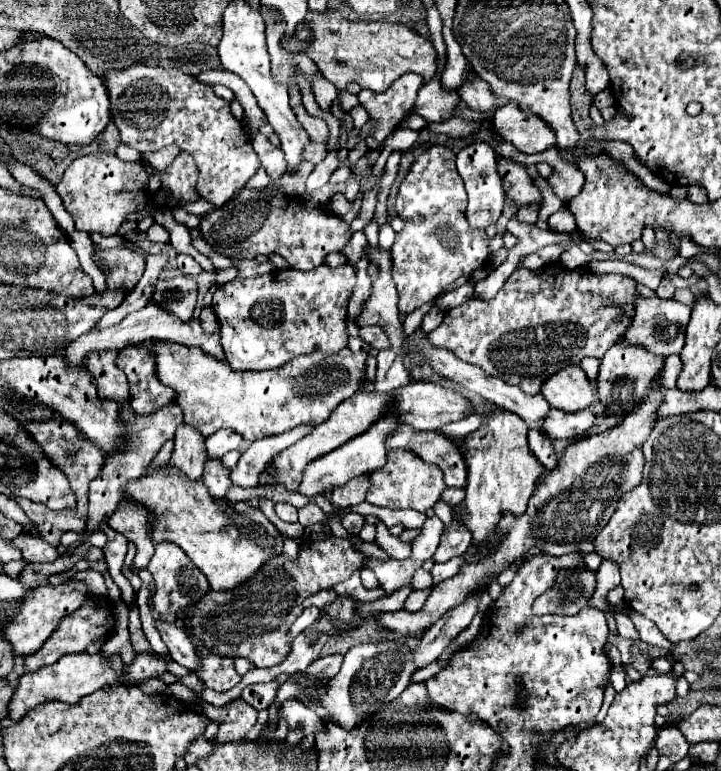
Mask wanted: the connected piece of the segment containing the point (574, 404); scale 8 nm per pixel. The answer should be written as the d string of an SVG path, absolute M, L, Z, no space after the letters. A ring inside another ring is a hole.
M580 365L566 367L556 375L548 377L540 393L554 409L570 413L586 409L594 401L594 387L590 385Z

